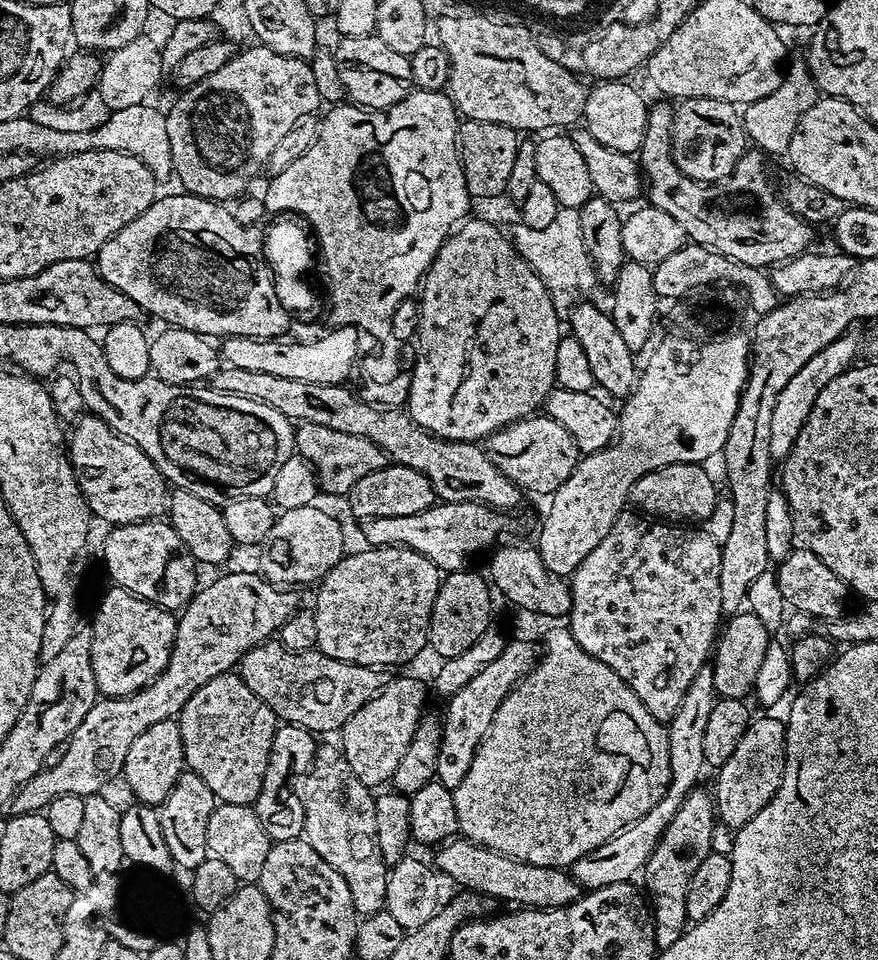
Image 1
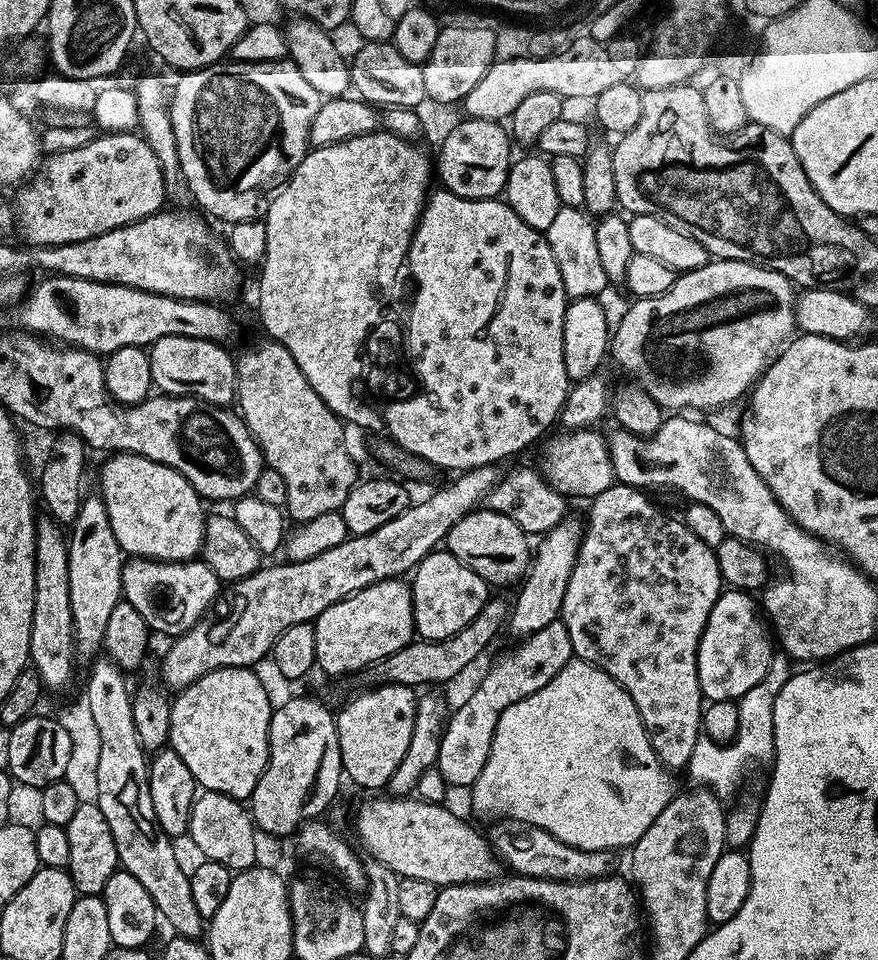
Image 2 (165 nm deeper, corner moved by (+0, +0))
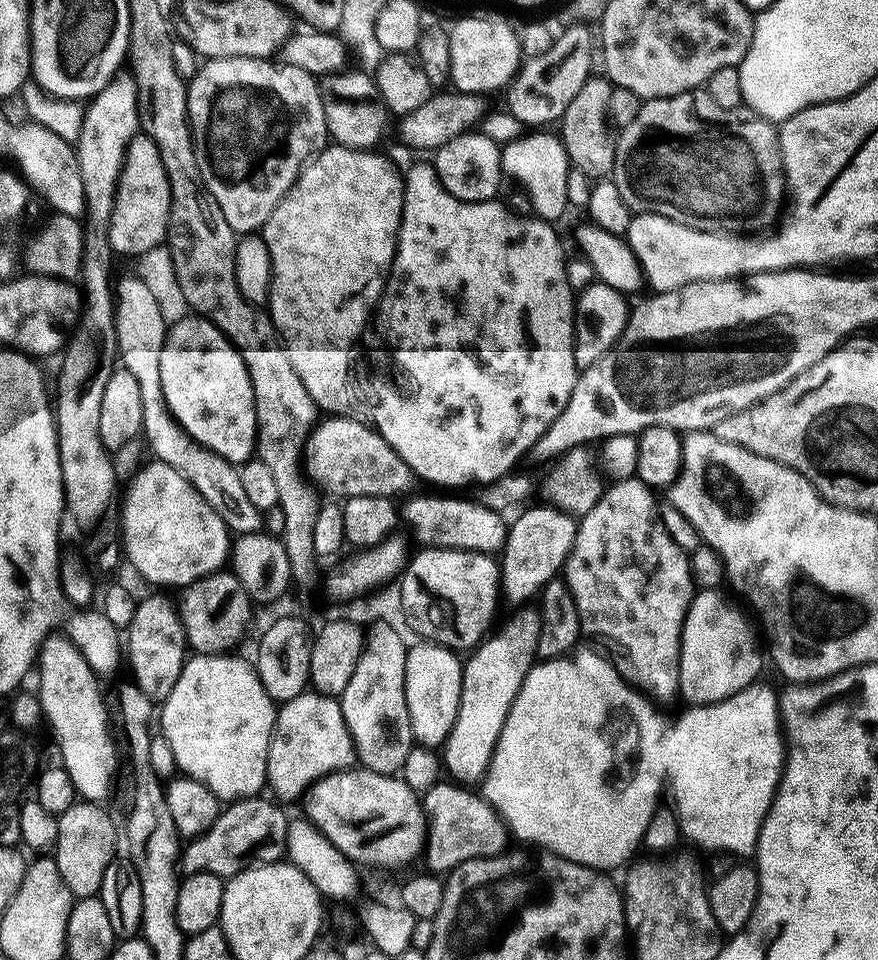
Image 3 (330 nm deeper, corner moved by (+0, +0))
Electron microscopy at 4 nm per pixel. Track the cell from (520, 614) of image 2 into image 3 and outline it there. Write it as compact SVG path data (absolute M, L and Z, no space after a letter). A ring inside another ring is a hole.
M532 606L513 612L516 613L500 629L497 627L462 664L464 677L458 718L442 745L442 764L447 775L449 772L453 781L464 786L472 786L475 780L476 783L483 781L502 726L510 714L510 706L523 686L526 674L538 660L536 651L544 625L543 615L535 612Z

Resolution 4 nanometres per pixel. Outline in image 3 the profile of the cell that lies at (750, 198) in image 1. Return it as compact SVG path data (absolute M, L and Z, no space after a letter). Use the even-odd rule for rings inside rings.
M703 87L693 88L690 92L643 101L634 122L630 122L630 126L619 129L615 142L616 157L610 179L618 186L618 194L622 198L622 202L626 202L629 212L633 214L642 212L658 214L662 218L670 218L674 222L678 222L682 226L690 226L694 230L721 234L756 234L759 228L764 228L767 224L774 223L773 225L775 225L777 223L776 211L779 210L780 203L783 200L785 203L786 200L784 156L780 153L780 134L773 121L764 119L751 108L741 106L734 110L722 110L722 106L718 106L718 102L714 102L714 98L710 98L710 94Z

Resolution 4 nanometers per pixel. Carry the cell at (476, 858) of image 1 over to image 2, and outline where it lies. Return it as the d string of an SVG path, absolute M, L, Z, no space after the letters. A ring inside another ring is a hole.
M376 794L356 812L356 836L364 843L371 859L385 864L390 871L401 878L422 878L437 886L449 884L484 884L497 879L502 872L502 864L483 831L471 828L460 816L455 816L444 804L427 804L419 798L409 798L404 794Z

